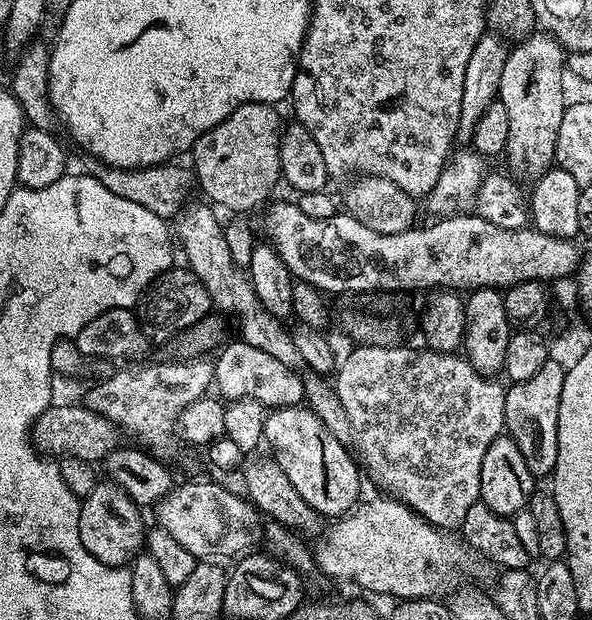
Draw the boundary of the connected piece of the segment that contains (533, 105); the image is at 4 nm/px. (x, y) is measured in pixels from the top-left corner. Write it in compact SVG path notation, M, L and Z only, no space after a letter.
M545 32L531 33L519 42L522 43L506 55L498 89L497 101L502 102L508 112L508 144L504 158L510 161L509 169L519 179L537 180L555 165L556 136L568 105L566 90L562 87L564 51L561 44Z

